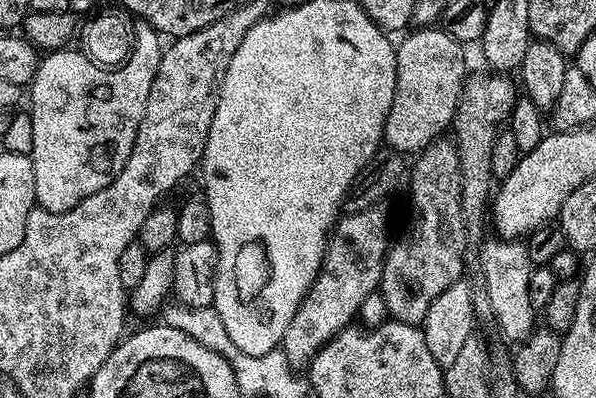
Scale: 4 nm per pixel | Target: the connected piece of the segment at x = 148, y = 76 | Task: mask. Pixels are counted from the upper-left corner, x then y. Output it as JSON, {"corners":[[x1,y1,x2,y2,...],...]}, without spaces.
{"corners":[[149,24,138,26,138,31,138,50,134,50,130,66,126,66,126,70,118,70,118,74,102,74,102,70,94,70,90,62,82,62,82,58,78,58,77,48,49,51,39,61,38,70,28,87,28,113,32,120,32,152,29,156,32,172,36,172,36,203,41,209,64,212,76,208,80,200,100,192,100,188,108,188,124,168,164,49,163,39]]}

